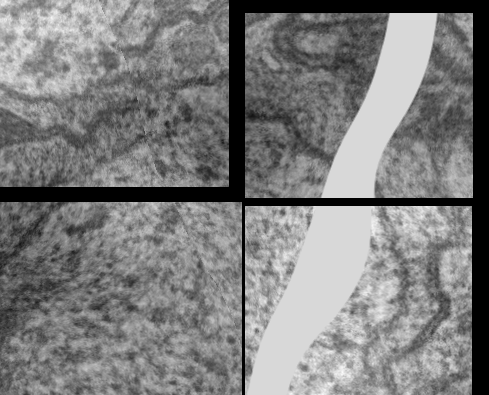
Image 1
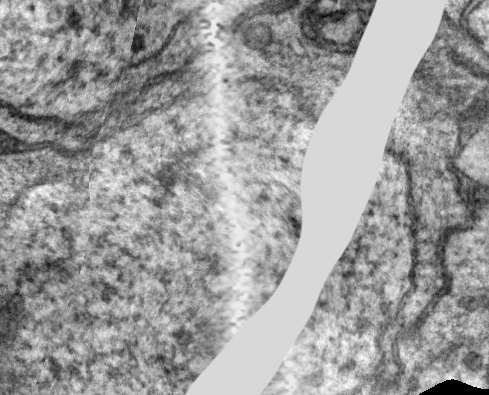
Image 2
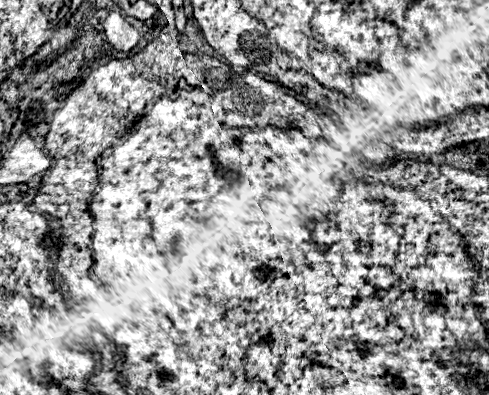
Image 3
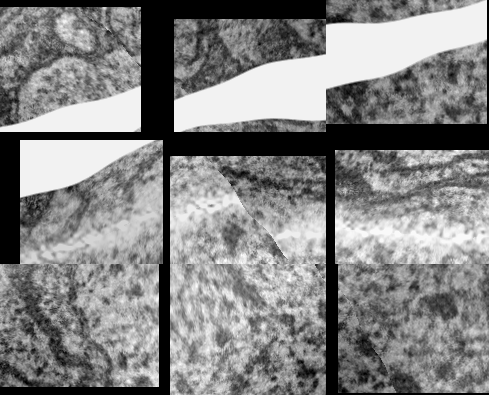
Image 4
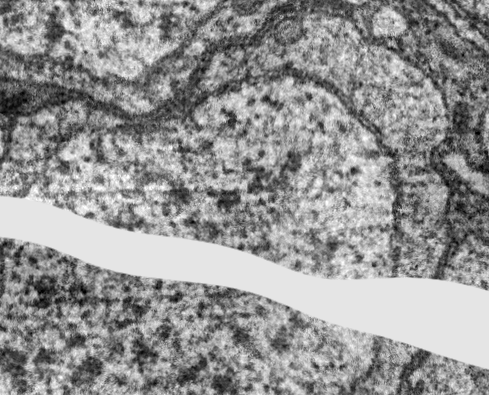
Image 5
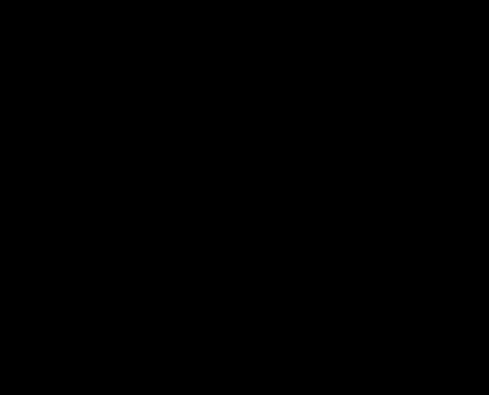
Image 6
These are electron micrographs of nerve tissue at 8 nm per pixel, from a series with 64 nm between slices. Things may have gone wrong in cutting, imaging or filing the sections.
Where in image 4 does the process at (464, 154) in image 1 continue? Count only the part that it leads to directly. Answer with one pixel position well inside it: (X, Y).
(60, 209)

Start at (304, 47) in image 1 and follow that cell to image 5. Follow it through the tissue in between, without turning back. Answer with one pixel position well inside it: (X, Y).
(389, 22)

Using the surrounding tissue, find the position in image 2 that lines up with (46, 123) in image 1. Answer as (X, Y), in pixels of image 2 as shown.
(35, 139)

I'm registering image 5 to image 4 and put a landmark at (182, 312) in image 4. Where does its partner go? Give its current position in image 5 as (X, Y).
(282, 320)

